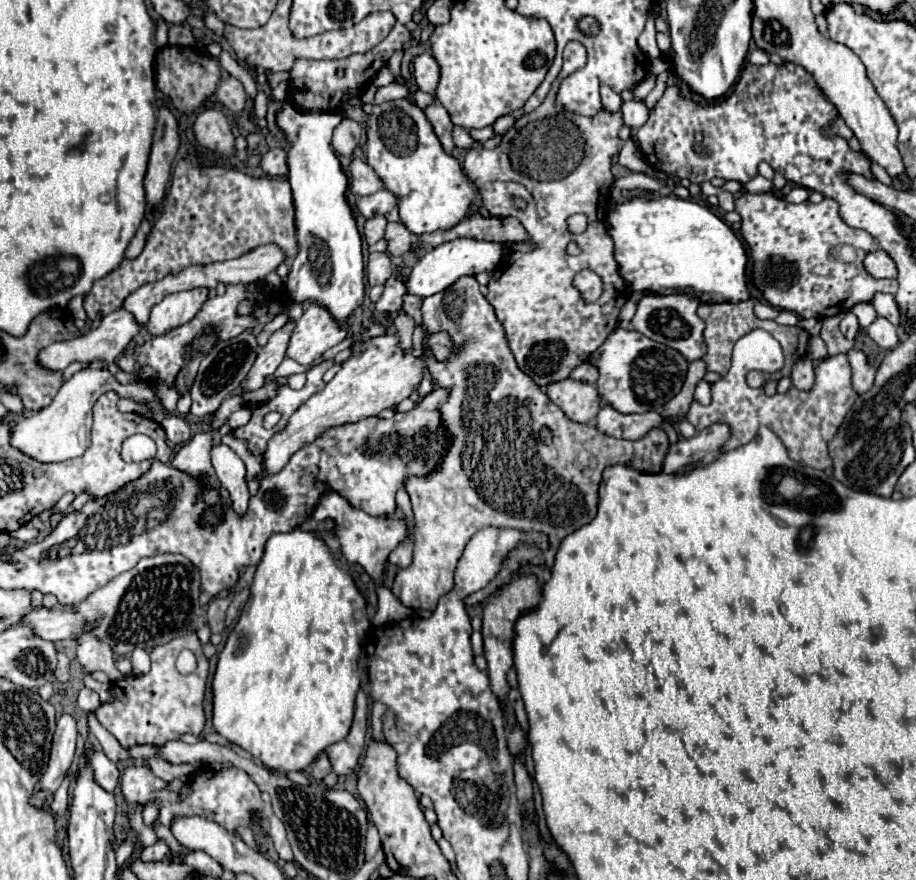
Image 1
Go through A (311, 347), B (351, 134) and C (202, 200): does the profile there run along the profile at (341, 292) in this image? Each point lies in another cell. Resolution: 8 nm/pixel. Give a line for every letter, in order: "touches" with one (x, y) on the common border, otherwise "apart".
A: touches (329, 312)
B: touches (332, 135)
C: touches (293, 217)

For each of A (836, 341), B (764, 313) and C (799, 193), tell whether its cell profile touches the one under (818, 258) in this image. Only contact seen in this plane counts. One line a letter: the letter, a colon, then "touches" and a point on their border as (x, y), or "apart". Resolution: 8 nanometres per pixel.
A: touches (831, 315)
B: touches (771, 305)
C: touches (795, 203)

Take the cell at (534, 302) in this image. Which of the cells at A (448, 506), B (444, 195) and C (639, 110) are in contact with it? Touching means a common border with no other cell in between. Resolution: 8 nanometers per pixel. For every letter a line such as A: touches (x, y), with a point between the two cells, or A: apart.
A: touches (509, 346)
B: touches (469, 178)
C: touches (622, 116)

